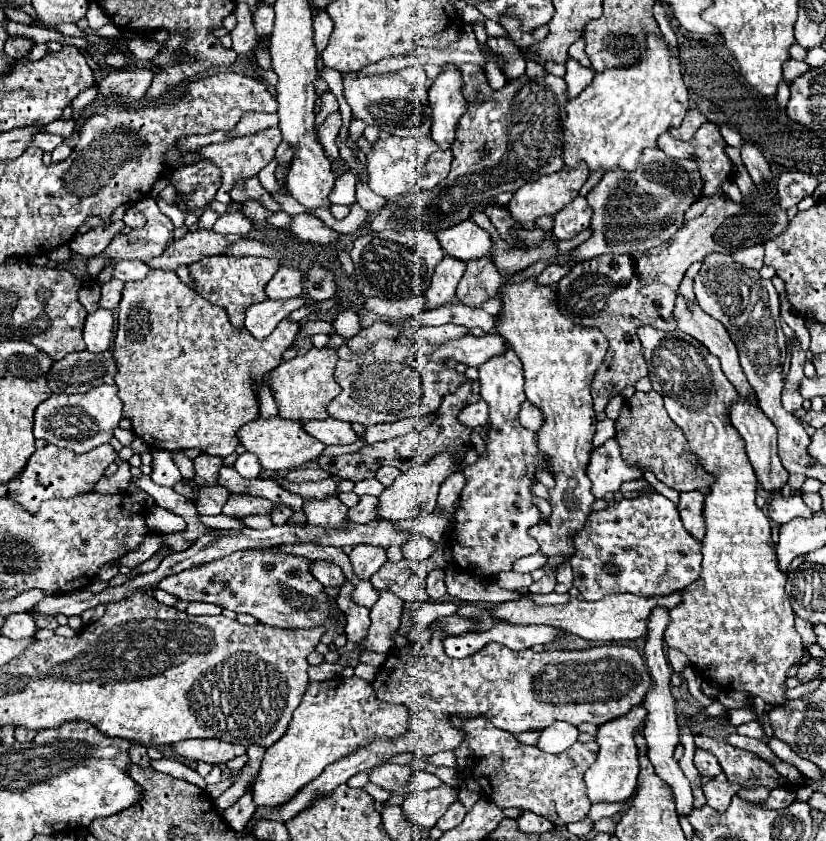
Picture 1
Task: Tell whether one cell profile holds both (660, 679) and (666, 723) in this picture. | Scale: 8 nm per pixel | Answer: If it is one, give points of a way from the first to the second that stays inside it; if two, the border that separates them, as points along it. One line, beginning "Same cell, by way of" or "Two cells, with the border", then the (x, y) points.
Same cell, by way of (665, 723)

